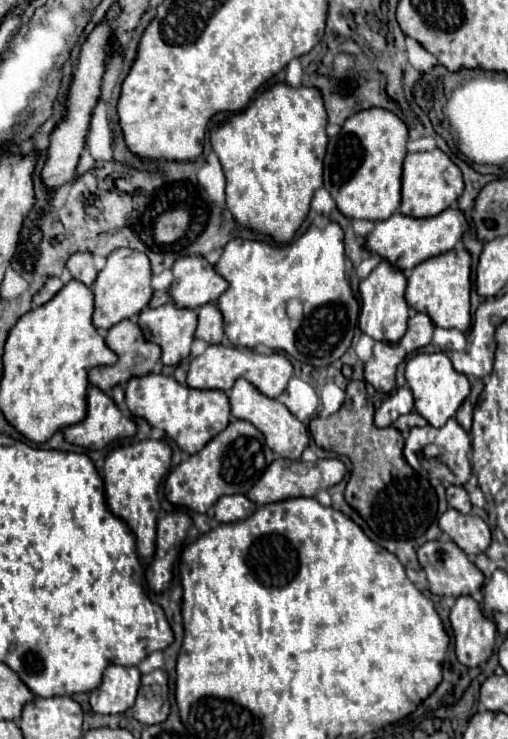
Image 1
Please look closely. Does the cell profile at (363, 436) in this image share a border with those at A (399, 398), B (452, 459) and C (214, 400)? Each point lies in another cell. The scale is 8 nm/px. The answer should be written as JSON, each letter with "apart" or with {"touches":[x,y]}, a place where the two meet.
{"A":{"touches":[376,424]},"B":{"touches":[407,461]},"C":"apart"}

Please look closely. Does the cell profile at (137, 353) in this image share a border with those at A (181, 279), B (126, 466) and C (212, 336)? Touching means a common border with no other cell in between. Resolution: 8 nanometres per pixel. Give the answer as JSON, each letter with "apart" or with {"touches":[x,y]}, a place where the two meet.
{"A":"apart","B":"apart","C":"apart"}

